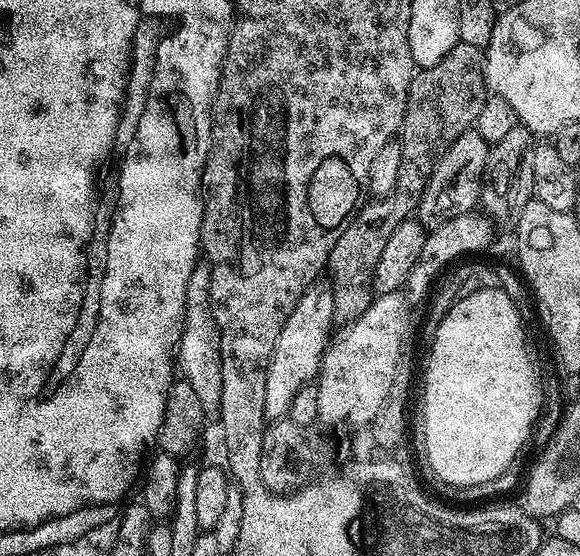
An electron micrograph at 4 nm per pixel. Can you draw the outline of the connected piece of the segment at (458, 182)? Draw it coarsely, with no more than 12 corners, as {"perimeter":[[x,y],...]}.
{"perimeter":[[463,132],[444,151],[416,217],[427,231],[471,213],[491,143]]}

